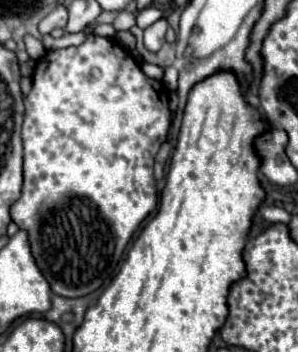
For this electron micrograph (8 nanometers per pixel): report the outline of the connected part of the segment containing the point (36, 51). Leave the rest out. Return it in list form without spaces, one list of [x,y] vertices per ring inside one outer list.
[[[27,35],[27,37],[25,37],[25,45],[27,45],[27,51],[29,51],[31,59],[39,59],[39,57],[45,53],[45,49],[43,49],[41,41],[37,41],[37,39],[35,39],[35,37],[31,37],[31,35]]]

